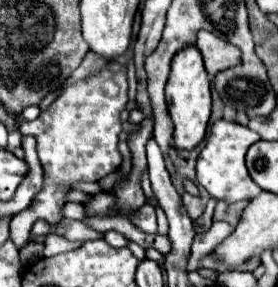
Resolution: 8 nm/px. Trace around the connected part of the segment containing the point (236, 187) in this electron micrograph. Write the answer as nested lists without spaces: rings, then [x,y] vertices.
[[[216,121],[212,125],[210,137],[206,141],[206,147],[198,155],[196,163],[196,173],[198,173],[198,185],[202,185],[214,199],[234,203],[242,199],[254,199],[260,195],[260,187],[254,185],[252,177],[248,175],[248,169],[244,165],[244,155],[252,143],[260,141],[258,133],[250,131],[248,127],[242,127],[232,121]]]

